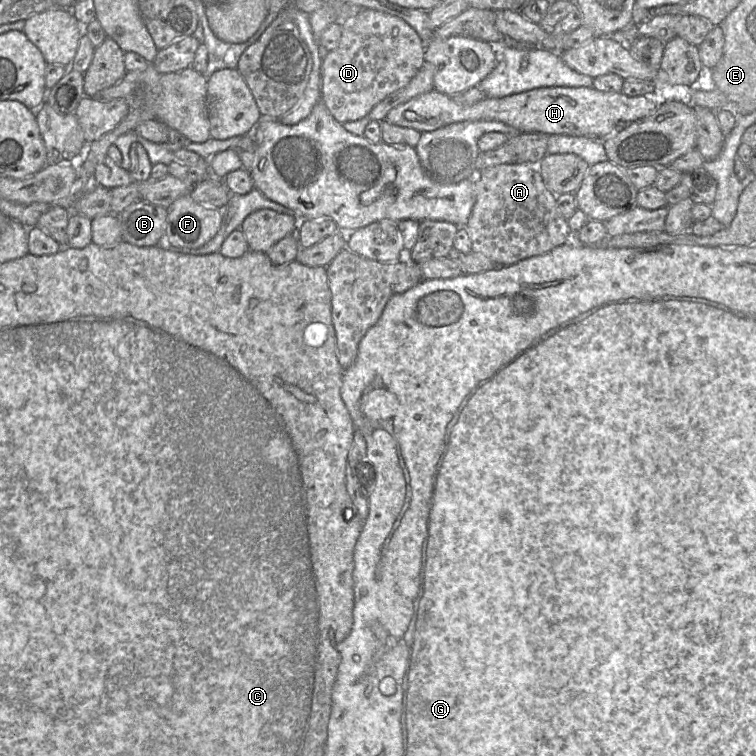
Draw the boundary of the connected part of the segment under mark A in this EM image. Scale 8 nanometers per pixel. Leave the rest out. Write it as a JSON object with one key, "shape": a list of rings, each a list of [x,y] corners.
{"shape":[[[499,164],[474,175],[475,203],[465,225],[472,252],[481,253],[498,266],[545,254],[571,241],[568,221],[558,210],[556,198],[545,186],[538,164]]]}

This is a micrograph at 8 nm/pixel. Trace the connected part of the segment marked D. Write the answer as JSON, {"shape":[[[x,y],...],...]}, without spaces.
{"shape":[[[368,8],[341,21],[341,26],[339,45],[329,51],[322,62],[321,100],[335,120],[342,124],[364,118],[387,96],[406,86],[425,61],[426,42],[402,18]]]}

